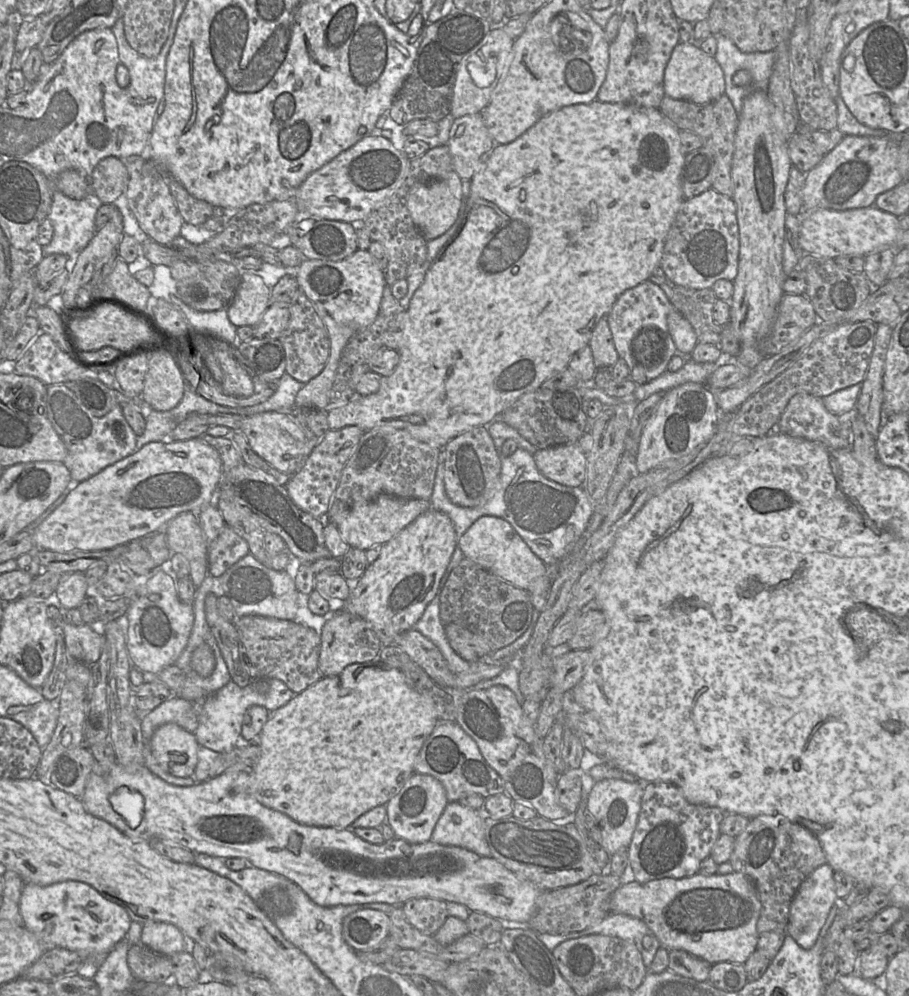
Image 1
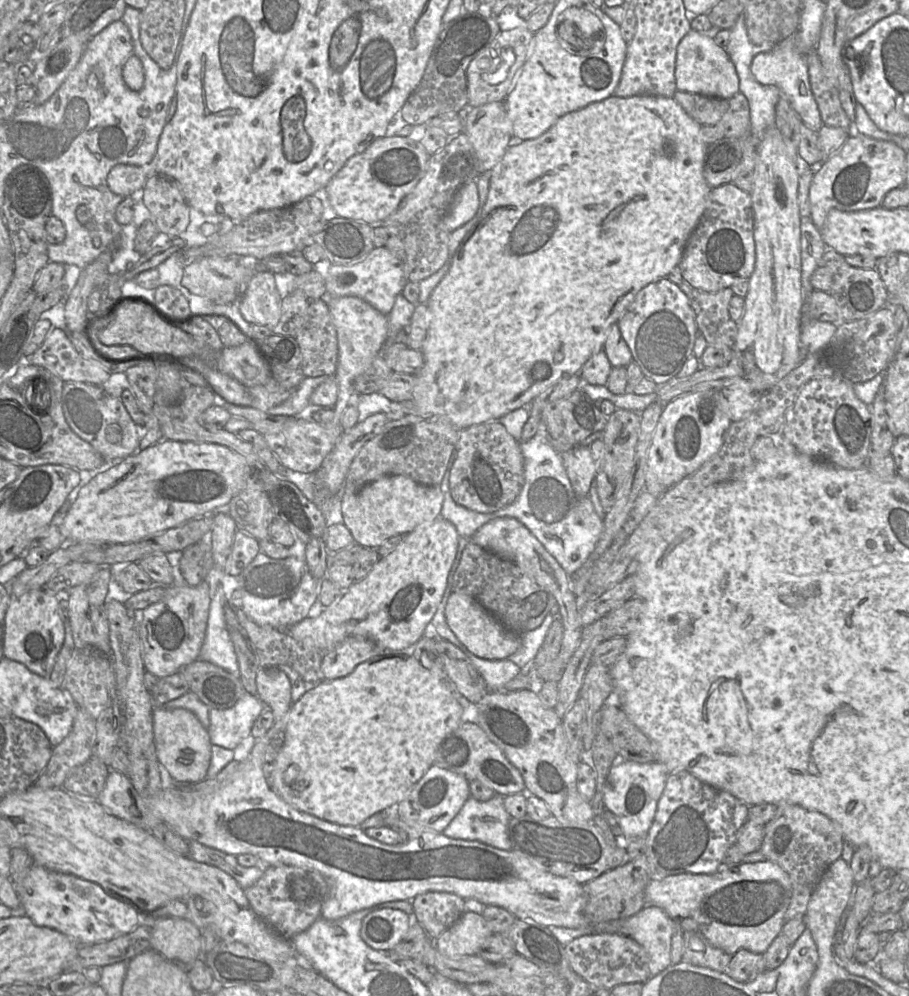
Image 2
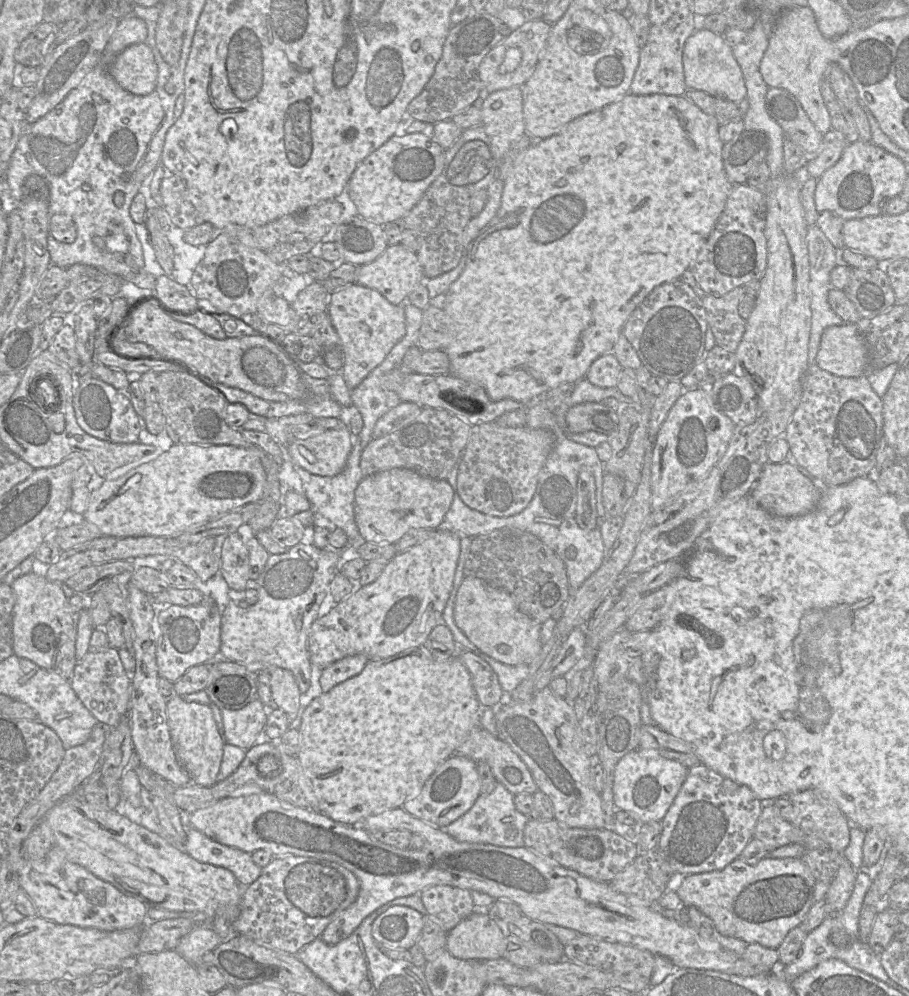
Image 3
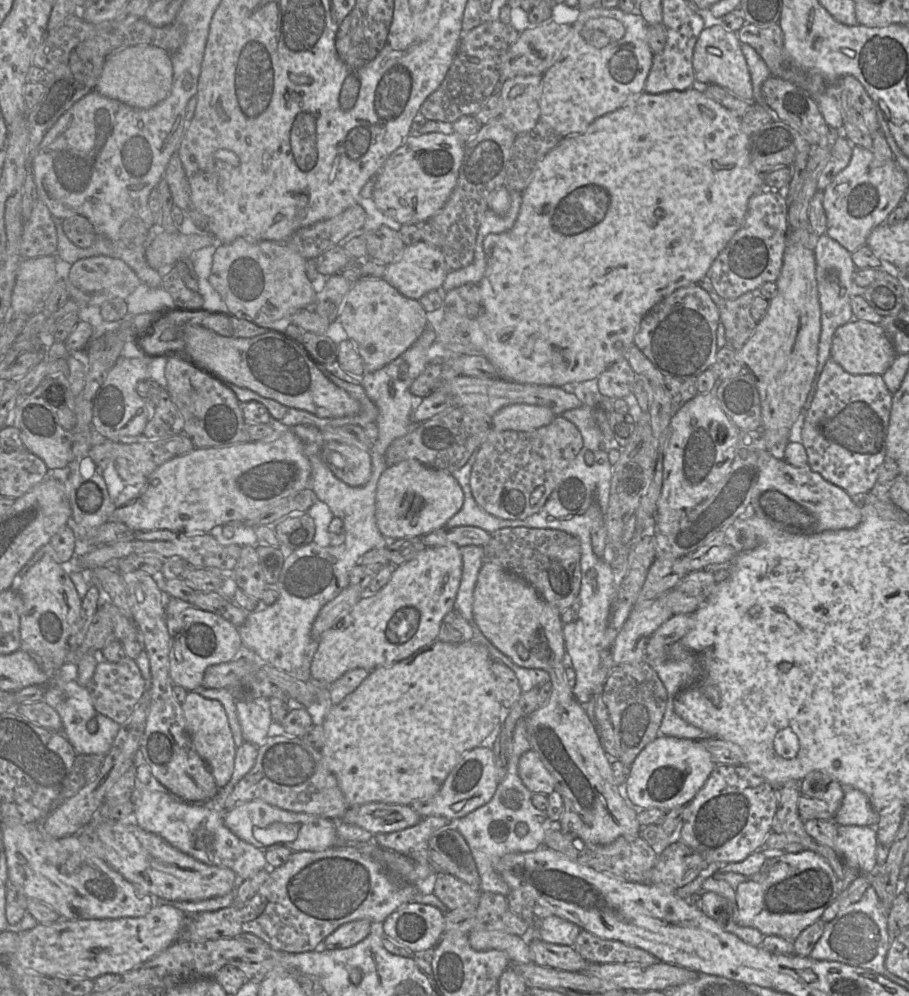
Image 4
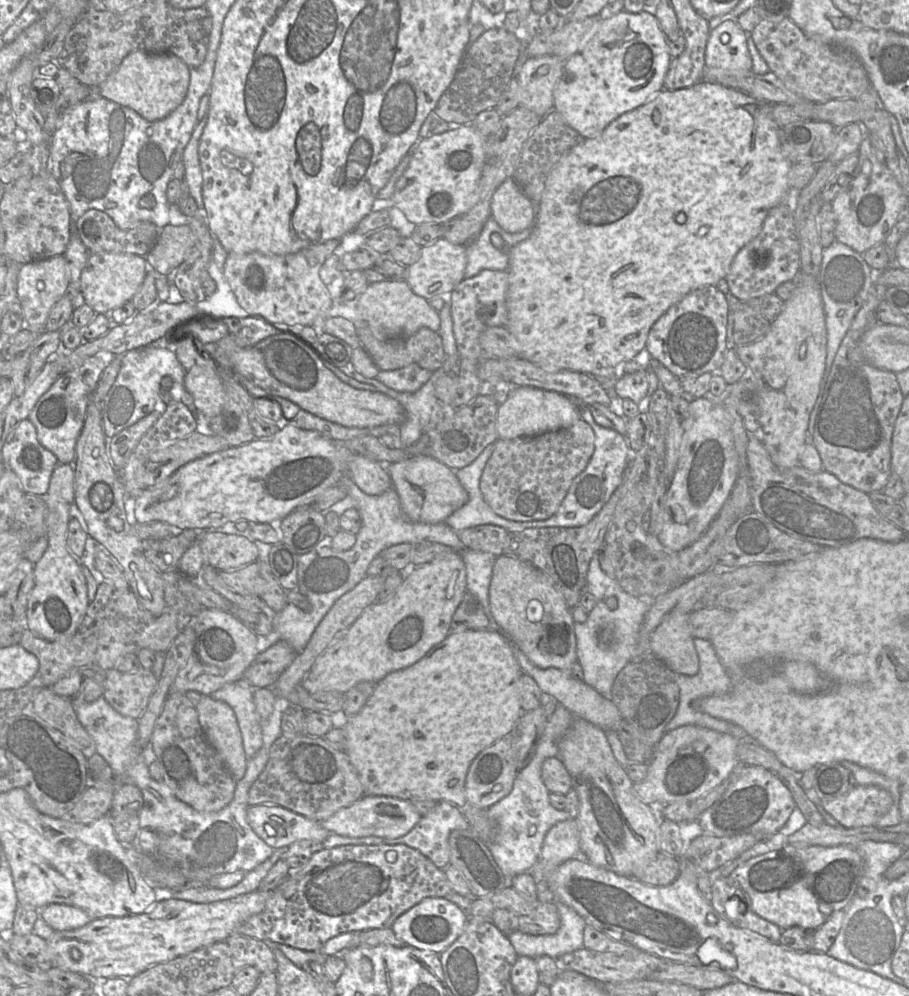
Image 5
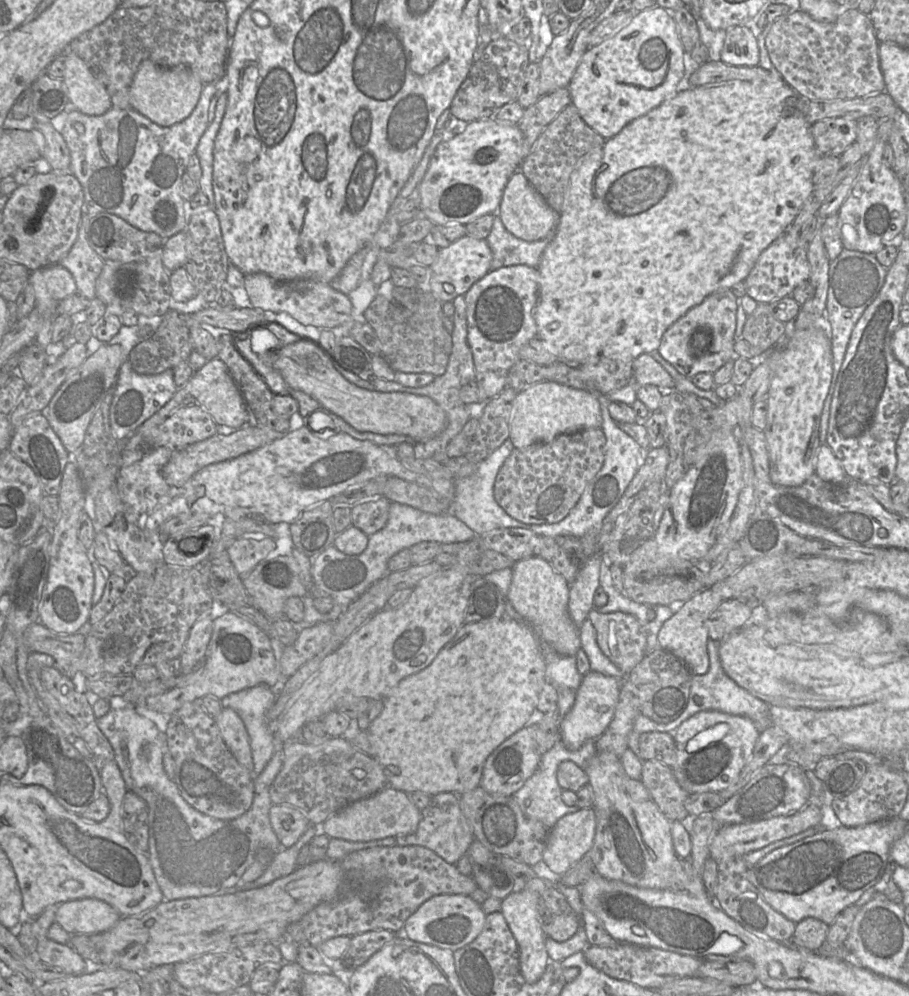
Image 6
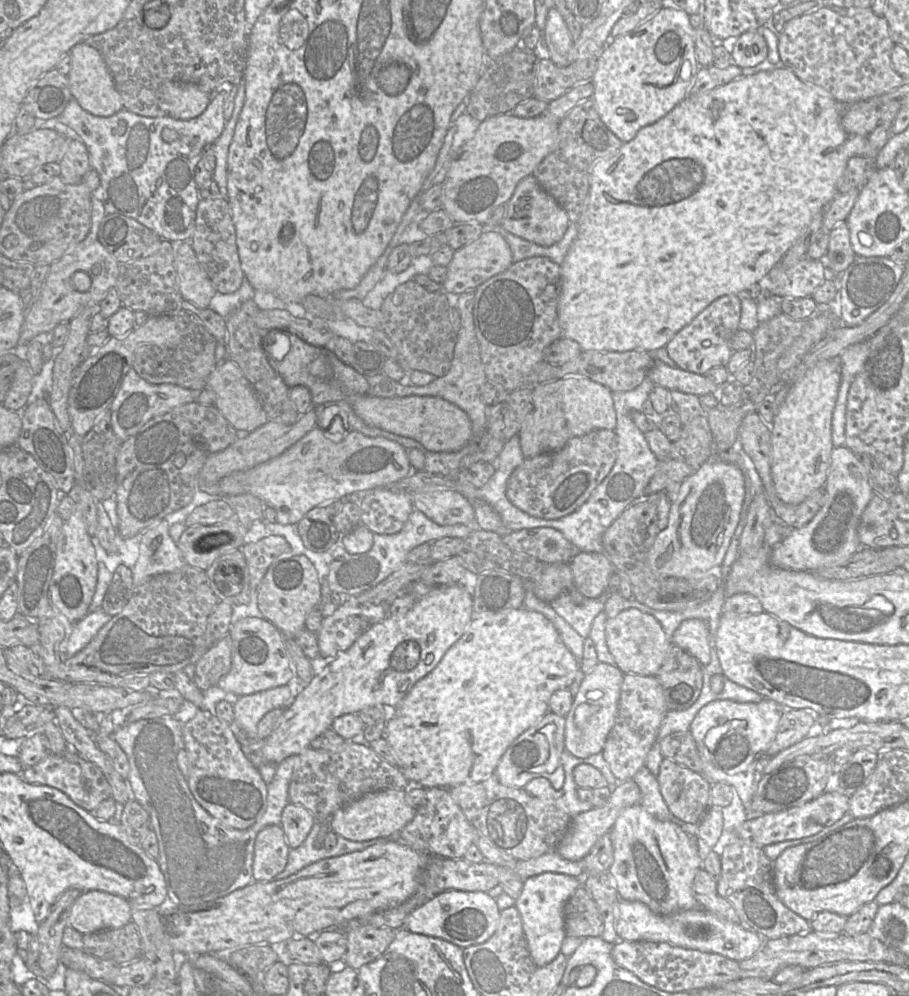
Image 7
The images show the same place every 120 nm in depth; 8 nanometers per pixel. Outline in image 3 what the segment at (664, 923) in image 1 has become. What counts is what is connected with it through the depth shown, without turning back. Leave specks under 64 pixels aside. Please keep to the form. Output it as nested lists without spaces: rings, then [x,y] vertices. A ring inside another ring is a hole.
[[[737,858],[721,870],[686,876],[676,893],[680,897],[684,906],[694,906],[704,915],[709,917],[721,935],[741,939],[746,942],[747,945],[757,943],[766,948],[777,949],[788,932],[801,924],[812,906],[815,904],[815,880],[809,867],[801,858],[764,858],[756,864],[747,864]]]

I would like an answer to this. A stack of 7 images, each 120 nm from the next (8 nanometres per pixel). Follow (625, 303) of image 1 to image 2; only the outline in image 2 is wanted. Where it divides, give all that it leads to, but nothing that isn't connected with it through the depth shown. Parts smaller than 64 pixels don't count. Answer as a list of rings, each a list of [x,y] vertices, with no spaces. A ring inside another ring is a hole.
[[[662,278],[643,287],[626,307],[617,324],[632,353],[633,361],[638,364],[643,376],[657,385],[664,385],[676,378],[687,360],[695,357],[694,345],[699,334],[695,313],[686,294],[668,278]]]

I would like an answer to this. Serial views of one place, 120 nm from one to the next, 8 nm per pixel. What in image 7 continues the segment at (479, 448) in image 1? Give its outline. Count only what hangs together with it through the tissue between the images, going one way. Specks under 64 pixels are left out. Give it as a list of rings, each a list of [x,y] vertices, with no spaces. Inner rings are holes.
[[[594,430],[571,438],[560,450],[525,458],[508,479],[507,498],[534,517],[558,519],[567,516],[585,503],[610,473],[617,458],[617,443],[614,430]]]

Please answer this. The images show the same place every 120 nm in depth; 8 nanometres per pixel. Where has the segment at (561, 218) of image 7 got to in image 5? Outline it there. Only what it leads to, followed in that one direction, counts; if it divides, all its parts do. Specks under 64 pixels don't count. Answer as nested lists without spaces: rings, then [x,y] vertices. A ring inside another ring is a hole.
[[[513,178],[506,179],[492,196],[491,216],[509,233],[531,229],[536,210],[537,205],[522,192]]]

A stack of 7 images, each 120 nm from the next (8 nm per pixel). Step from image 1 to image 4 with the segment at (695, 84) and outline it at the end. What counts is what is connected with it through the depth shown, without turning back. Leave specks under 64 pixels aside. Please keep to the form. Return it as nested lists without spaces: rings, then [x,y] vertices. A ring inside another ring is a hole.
[[[722,24],[704,28],[694,46],[692,65],[696,82],[718,85],[743,100],[753,102],[751,76],[736,32]]]

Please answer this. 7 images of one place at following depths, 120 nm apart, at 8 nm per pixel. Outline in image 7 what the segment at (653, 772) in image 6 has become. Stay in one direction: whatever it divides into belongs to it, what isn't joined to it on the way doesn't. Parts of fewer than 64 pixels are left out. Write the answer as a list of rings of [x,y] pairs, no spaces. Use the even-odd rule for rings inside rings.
[[[664,758],[656,778],[668,809],[680,820],[699,823],[711,808],[712,783],[700,772]]]

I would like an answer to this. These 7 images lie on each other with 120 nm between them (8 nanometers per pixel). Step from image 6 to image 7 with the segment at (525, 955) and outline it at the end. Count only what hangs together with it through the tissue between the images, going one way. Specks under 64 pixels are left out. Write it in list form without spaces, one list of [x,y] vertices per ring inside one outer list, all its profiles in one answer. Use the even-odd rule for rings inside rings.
[[[545,872],[524,880],[521,894],[515,901],[520,913],[524,935],[533,962],[539,966],[551,963],[561,952],[567,937],[565,930],[565,905],[572,894],[582,886],[582,877]]]

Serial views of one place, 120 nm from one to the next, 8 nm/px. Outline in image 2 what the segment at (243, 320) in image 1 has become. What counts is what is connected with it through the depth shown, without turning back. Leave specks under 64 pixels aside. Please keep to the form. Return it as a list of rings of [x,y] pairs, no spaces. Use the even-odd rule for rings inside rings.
[[[255,272],[238,300],[243,318],[255,325],[272,328],[281,316],[282,297],[271,272]]]

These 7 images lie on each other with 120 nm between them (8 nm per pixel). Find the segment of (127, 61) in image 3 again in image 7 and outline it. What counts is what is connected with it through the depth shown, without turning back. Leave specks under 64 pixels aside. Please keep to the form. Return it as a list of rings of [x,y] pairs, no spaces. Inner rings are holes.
[[[166,81],[158,90],[160,106],[166,115],[188,120],[200,115],[207,107],[210,95],[193,84],[181,81]]]

